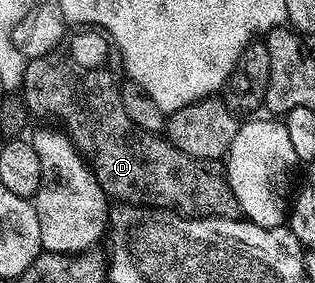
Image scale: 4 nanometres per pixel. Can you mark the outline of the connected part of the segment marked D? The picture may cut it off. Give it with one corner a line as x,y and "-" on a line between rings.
76,29
72,33
65,34
57,47
45,56
27,60
22,94
29,112
33,116
52,114
62,126
68,127
67,137
91,168
96,184
113,200
162,207
186,219
237,218
241,214
240,207
227,179
225,164
211,157
182,153
171,139
134,125
130,113
126,113
126,105
122,105
122,92
116,95
116,89
122,85
126,75
116,44
99,29

